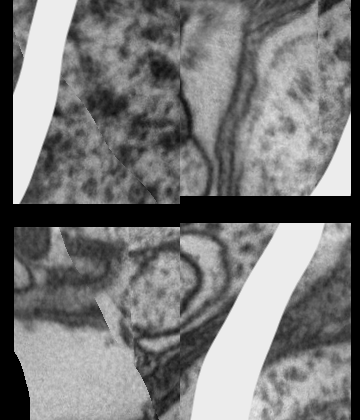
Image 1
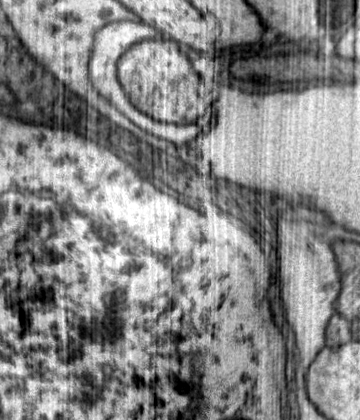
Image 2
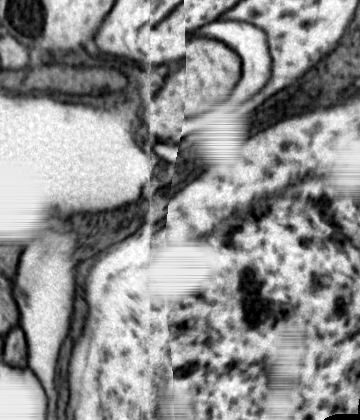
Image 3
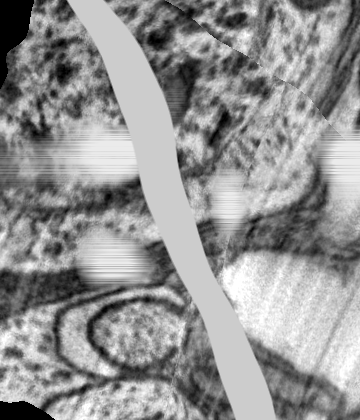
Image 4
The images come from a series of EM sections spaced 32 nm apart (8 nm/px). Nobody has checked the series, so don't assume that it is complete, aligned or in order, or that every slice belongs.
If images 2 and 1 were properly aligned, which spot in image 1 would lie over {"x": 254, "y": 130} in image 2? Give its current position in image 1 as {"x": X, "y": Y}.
{"x": 107, "y": 370}

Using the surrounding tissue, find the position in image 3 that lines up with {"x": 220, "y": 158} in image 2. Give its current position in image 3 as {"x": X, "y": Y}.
{"x": 133, "y": 179}

